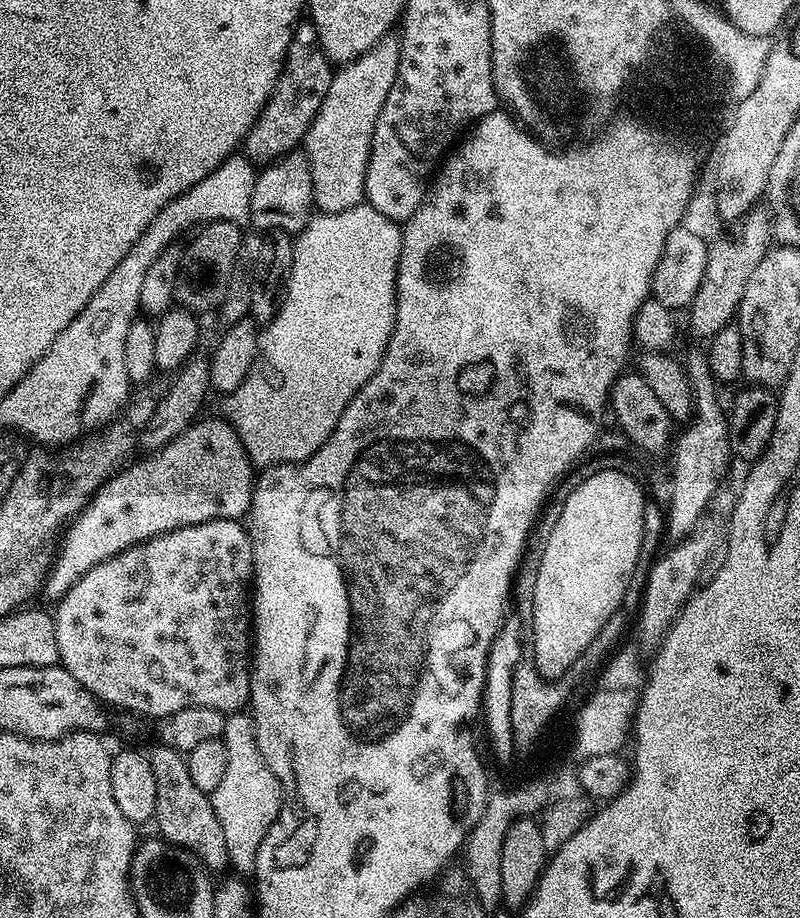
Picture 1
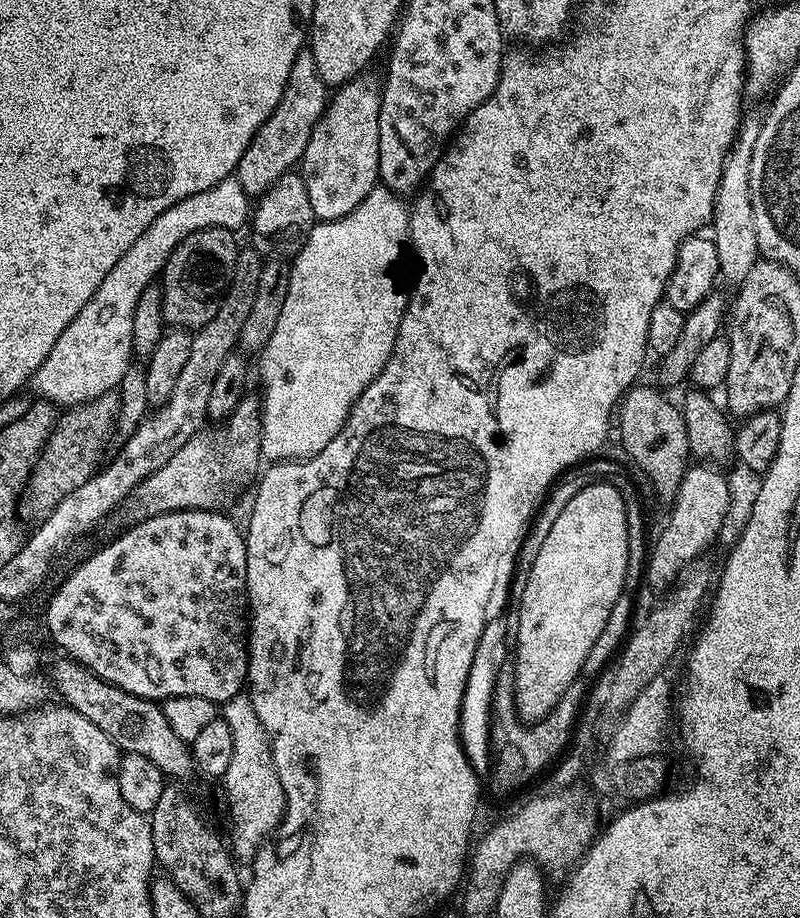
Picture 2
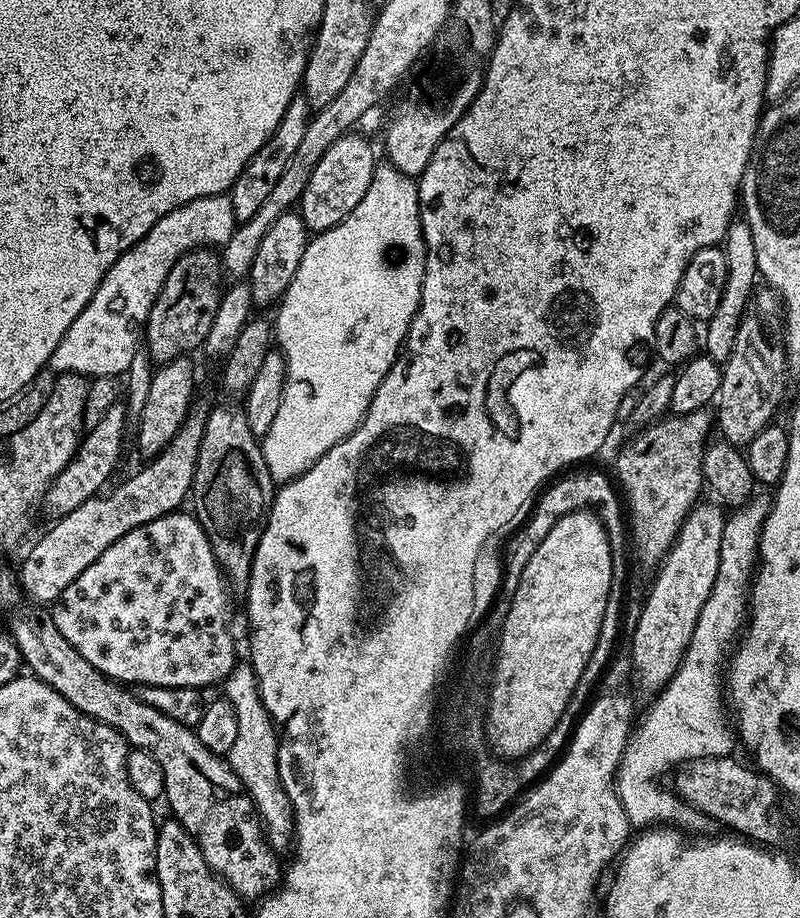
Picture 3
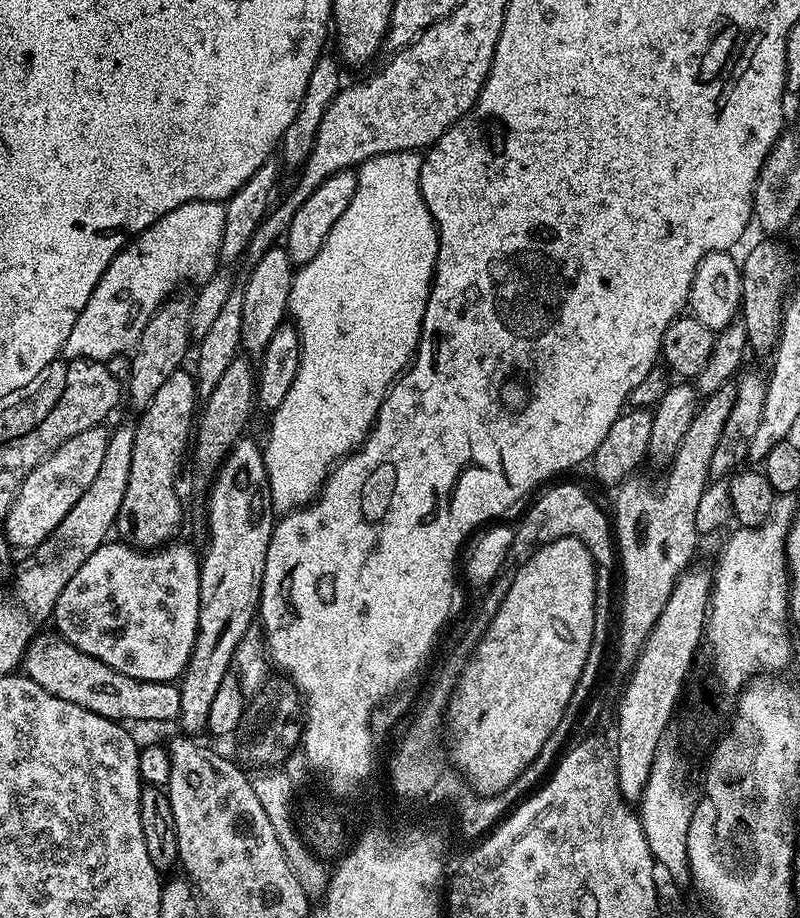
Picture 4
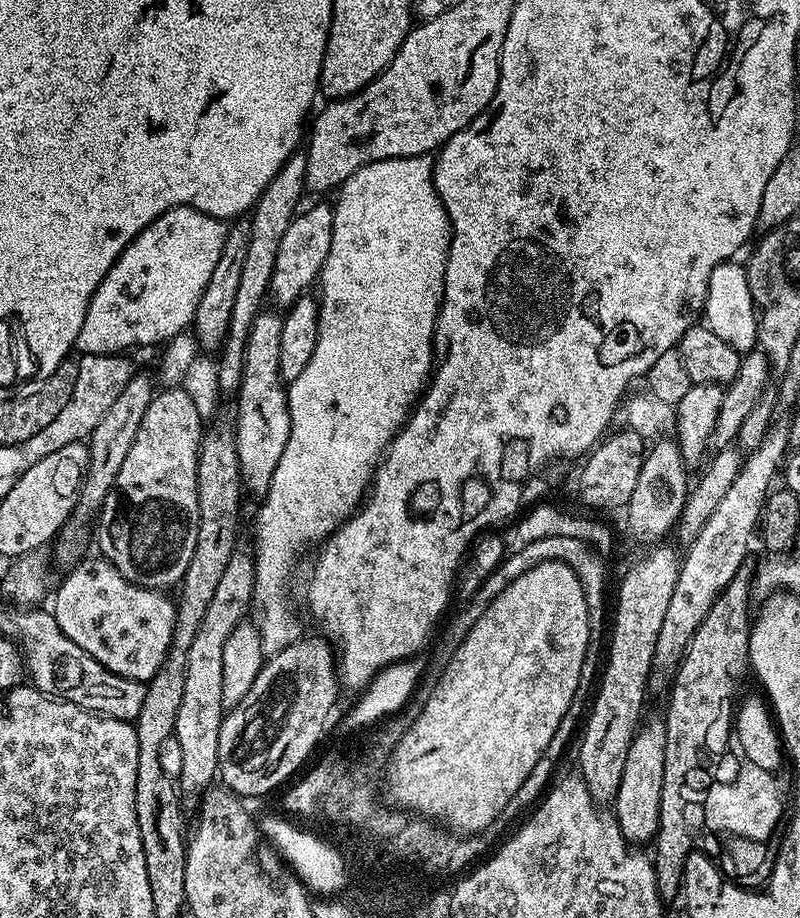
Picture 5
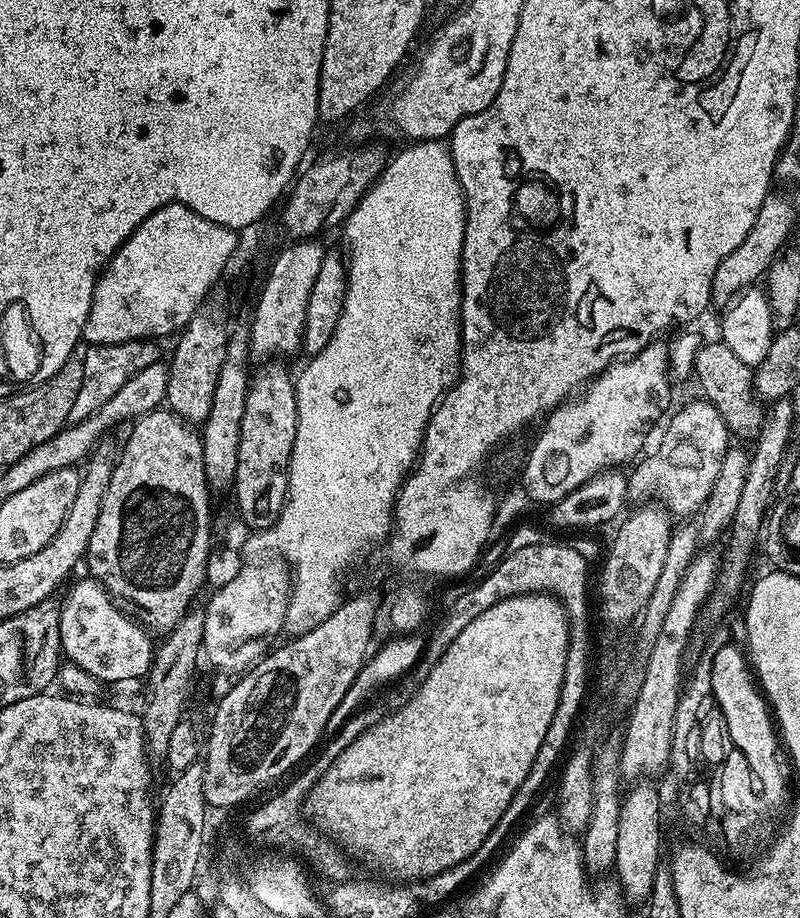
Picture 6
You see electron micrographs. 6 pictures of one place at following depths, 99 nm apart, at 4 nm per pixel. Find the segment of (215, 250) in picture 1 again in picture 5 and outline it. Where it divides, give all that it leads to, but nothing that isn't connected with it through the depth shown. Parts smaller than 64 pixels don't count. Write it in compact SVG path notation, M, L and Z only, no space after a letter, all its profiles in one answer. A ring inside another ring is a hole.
M133 374L130 382L126 382L126 390L122 390L122 394L118 394L118 398L110 406L110 410L106 410L102 422L98 422L98 426L94 426L94 430L88 436L86 441L88 469L80 487L80 497L76 503L76 509L68 518L68 523L60 529L58 541L54 546L62 559L75 561L85 555L84 528L80 524L88 524L91 520L93 523L94 517L104 505L108 492L116 484L118 470L122 470L122 462L126 462L126 454L130 450L130 446L134 446L134 434L138 434L138 426L142 426L142 417L145 416L146 406L150 406L153 395L154 387L152 388L151 378Z

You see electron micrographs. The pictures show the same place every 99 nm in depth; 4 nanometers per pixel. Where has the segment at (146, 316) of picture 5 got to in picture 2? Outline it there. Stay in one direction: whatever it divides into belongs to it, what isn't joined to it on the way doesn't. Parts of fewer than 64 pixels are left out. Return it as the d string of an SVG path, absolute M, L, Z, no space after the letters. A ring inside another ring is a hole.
M235 178L218 182L210 190L202 190L202 194L190 194L190 198L182 198L170 210L158 214L146 230L142 230L142 238L114 262L114 270L102 278L102 286L94 290L94 298L82 306L78 318L70 322L66 330L62 330L62 338L54 342L54 350L38 366L32 376L31 387L36 387L36 392L41 401L53 406L75 406L85 404L88 400L98 398L102 394L119 389L120 379L130 367L130 333L134 306L146 290L163 273L164 264L170 254L194 230L207 228L239 229L240 200L242 193L240 183Z

